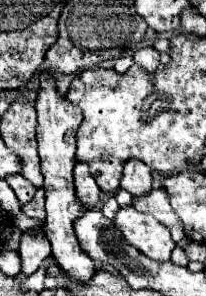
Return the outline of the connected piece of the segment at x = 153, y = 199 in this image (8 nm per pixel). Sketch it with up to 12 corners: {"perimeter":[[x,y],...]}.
{"perimeter":[[165,189],[133,201],[167,225],[175,243],[185,239]]}

